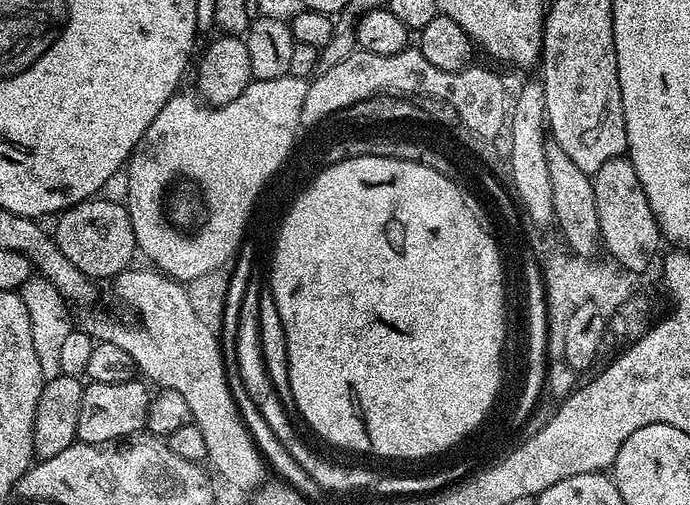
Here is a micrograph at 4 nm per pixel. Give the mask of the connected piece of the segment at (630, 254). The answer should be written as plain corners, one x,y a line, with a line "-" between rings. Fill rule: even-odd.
619,156
598,166
598,170
591,173
591,177
603,251
608,251
621,269
647,273
656,251
662,245
662,237
658,222
650,210
650,202
646,202
646,190
642,190
642,182
638,182
638,170
634,170
631,160

